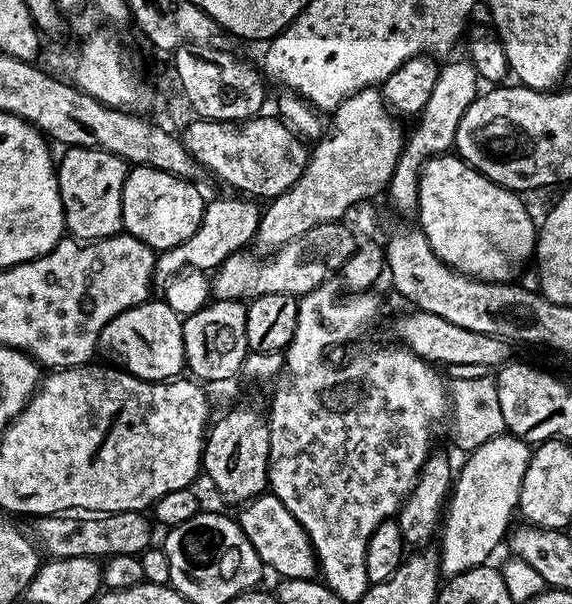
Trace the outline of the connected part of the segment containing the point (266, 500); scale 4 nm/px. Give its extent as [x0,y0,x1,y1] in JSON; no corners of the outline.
[237,492,317,579]

